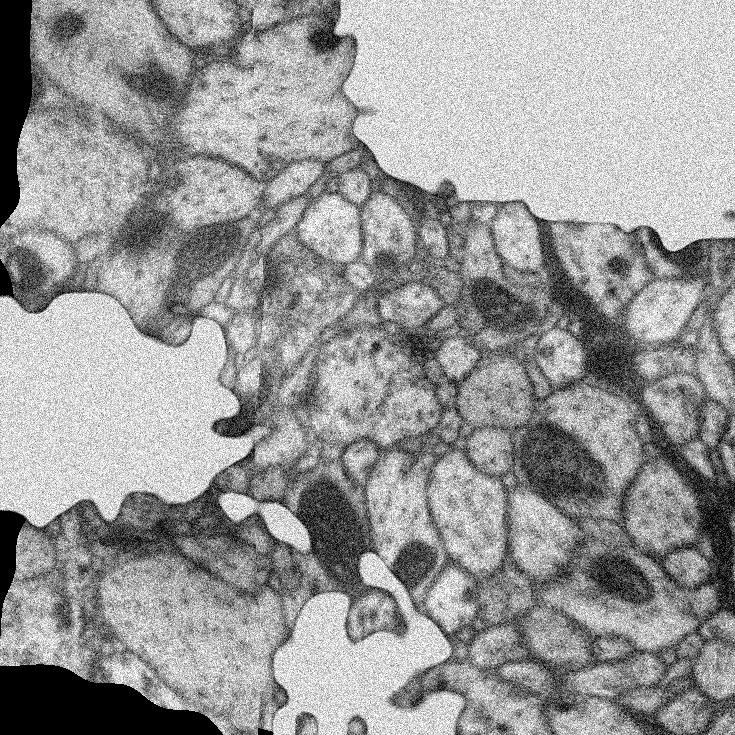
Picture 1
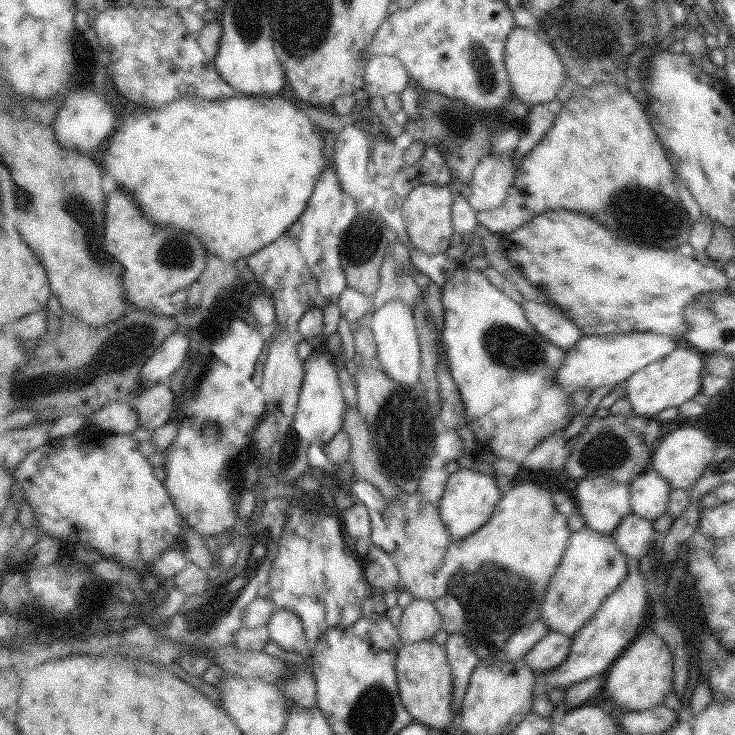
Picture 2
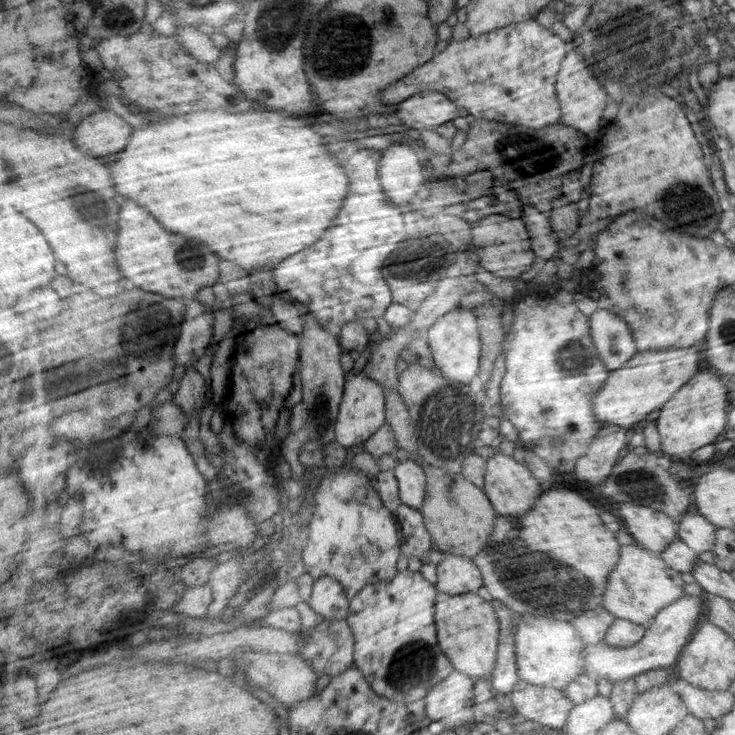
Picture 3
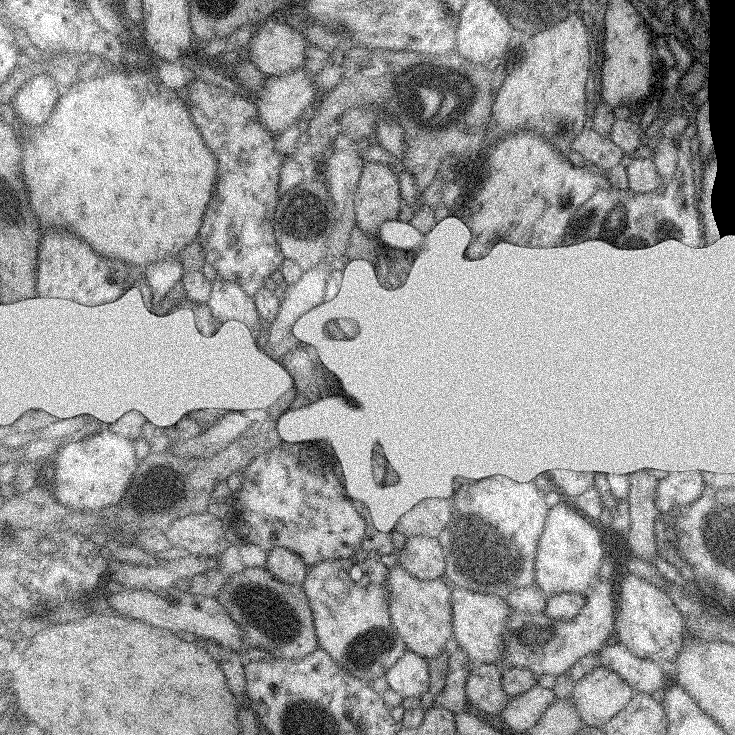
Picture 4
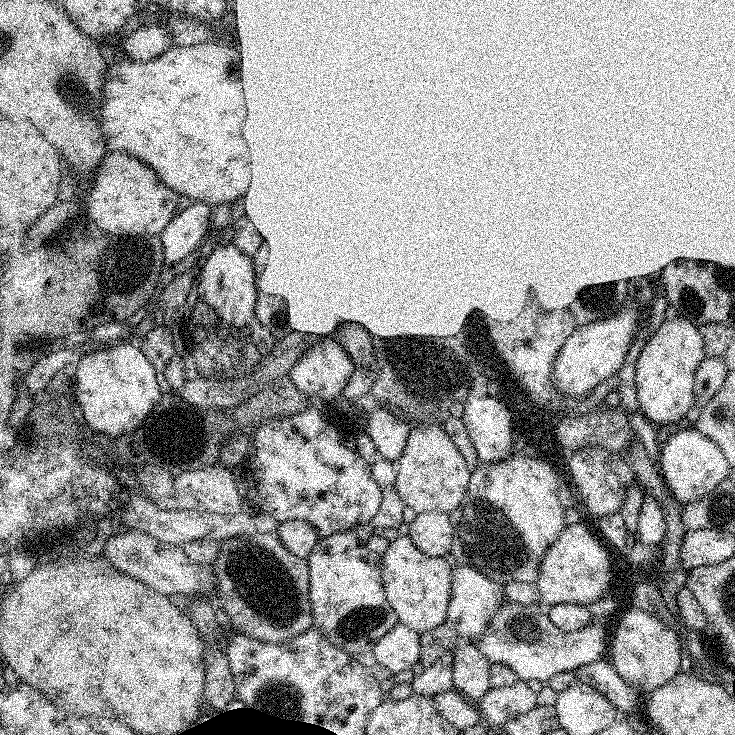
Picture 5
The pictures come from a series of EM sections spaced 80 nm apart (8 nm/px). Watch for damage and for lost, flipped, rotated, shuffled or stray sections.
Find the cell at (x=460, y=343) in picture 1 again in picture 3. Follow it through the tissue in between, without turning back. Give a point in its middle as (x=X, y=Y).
(x=412, y=479)

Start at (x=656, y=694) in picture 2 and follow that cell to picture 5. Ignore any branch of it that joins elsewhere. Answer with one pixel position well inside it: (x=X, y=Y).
(x=645, y=654)

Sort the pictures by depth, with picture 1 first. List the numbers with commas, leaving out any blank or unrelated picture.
1, 5, 4, 3, 2

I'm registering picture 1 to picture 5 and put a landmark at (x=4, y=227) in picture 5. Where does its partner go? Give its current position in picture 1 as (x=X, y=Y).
(x=94, y=232)

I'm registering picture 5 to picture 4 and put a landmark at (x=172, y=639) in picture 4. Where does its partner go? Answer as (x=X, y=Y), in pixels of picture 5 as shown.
(x=162, y=600)

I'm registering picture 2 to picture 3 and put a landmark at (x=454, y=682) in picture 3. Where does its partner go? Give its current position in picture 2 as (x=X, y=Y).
(x=408, y=729)

